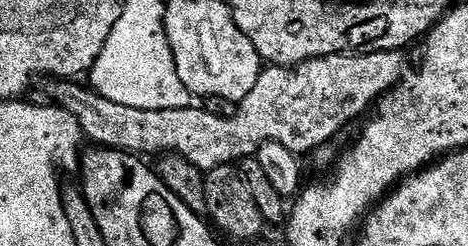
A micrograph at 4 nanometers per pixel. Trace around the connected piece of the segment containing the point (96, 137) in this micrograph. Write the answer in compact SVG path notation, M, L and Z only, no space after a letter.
M402 51L398 52L360 52L358 54L348 54L345 56L326 56L325 58L317 58L310 60L304 64L298 64L296 68L276 68L267 66L262 69L257 78L257 86L253 86L253 90L249 90L249 94L245 94L243 100L238 101L239 109L237 114L233 114L233 118L217 118L217 114L209 114L206 107L192 106L190 108L182 108L181 110L133 110L133 106L121 106L121 102L109 102L109 98L105 98L101 94L97 94L95 89L90 86L82 88L79 82L71 78L59 78L54 82L46 85L45 91L52 96L54 103L60 108L69 110L69 114L73 114L73 118L77 118L77 126L81 126L84 137L92 145L101 148L112 148L113 150L121 150L122 152L130 152L132 154L147 154L143 152L159 152L158 154L170 154L172 156L180 156L187 160L193 166L197 166L204 174L211 172L214 168L220 168L226 164L234 165L236 162L254 157L259 151L260 146L265 142L277 142L281 146L285 146L285 150L296 154L304 154L303 152L314 153L316 150L330 145L331 139L346 126L350 120L355 120L367 107L370 109L380 98L387 95L400 80L408 75L409 67L407 68L407 60Z

